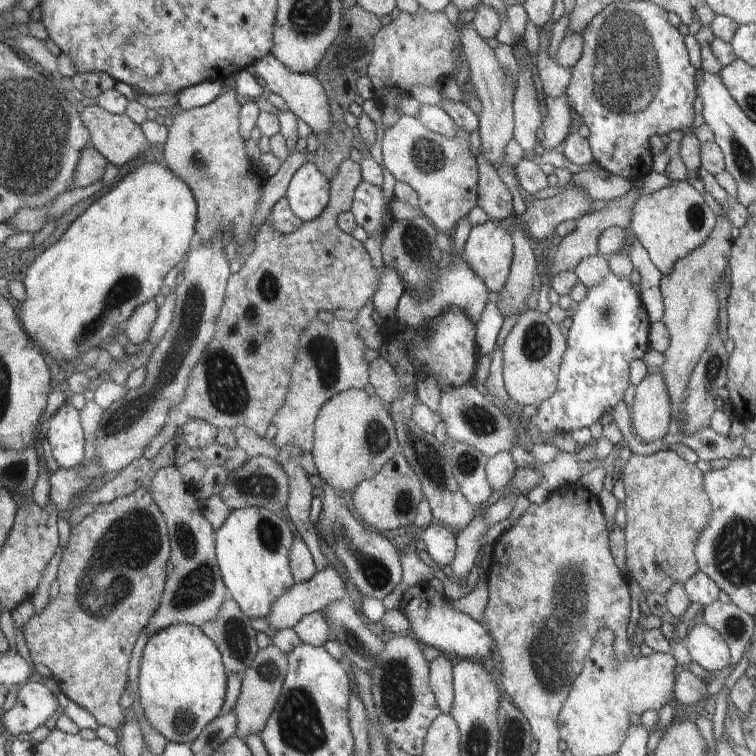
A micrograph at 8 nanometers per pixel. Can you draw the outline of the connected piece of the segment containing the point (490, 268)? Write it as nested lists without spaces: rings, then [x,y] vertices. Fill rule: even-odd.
[[[489,220],[471,228],[462,260],[480,277],[489,292],[498,294],[508,278],[513,254],[511,234],[496,221]]]

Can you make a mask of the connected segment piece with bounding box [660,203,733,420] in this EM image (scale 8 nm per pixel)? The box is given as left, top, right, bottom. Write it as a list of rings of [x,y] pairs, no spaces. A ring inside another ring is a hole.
[[[720,204],[723,212],[716,218],[712,232],[708,234],[706,242],[698,249],[692,250],[684,258],[673,265],[672,274],[663,275],[660,280],[660,292],[664,305],[664,316],[661,320],[669,332],[669,347],[664,352],[665,361],[661,366],[664,382],[672,402],[672,419],[680,412],[682,402],[688,398],[688,380],[694,367],[700,360],[712,334],[718,332],[718,296],[716,284],[723,277],[723,272],[728,266],[733,239],[731,234],[732,224],[727,218],[730,204]]]

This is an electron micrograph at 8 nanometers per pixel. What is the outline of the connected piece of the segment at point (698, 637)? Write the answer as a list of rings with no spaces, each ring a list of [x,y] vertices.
[[[696,619],[681,642],[687,649],[693,662],[712,673],[722,673],[731,664],[728,644],[718,630]]]

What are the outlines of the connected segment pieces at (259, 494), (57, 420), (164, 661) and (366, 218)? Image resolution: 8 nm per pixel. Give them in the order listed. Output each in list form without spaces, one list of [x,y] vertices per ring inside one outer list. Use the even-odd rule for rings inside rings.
[[[267,456],[249,457],[248,462],[244,462],[242,466],[232,470],[232,472],[228,471],[226,484],[222,486],[222,492],[219,496],[220,500],[231,511],[250,507],[264,507],[282,515],[288,506],[289,484],[290,480],[288,480],[288,476],[286,476],[280,463],[274,462]]]
[[[65,403],[48,419],[44,431],[59,468],[78,467],[86,444],[80,411]]]
[[[172,624],[157,631],[148,639],[140,659],[138,694],[144,716],[152,728],[156,728],[166,740],[175,743],[192,742],[212,720],[220,716],[227,691],[227,668],[221,659],[221,651],[192,624]]]
[[[360,181],[354,191],[349,215],[355,218],[357,226],[365,230],[368,238],[376,235],[385,222],[388,229],[394,220],[394,218],[386,219],[387,215],[392,216],[392,212],[389,204],[384,200],[382,187],[364,181]],[[385,207],[387,212],[384,212]]]

